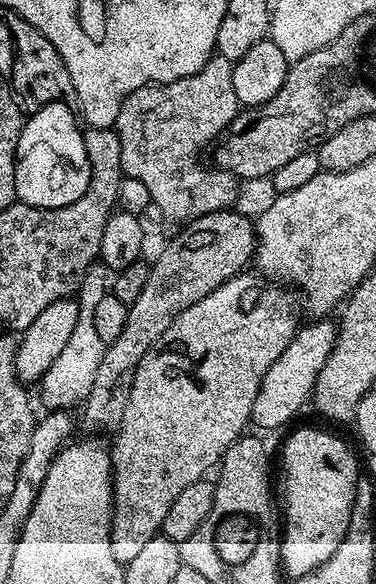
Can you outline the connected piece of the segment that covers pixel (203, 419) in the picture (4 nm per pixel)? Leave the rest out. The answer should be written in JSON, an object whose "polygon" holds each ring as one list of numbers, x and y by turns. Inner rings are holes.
{"polygon":[[242,273,236,275,234,279,228,279,223,285,219,285,219,289,215,289,215,293,207,293,207,297,203,297,203,301,195,301,195,305,183,309,183,313,179,313,179,317,175,317,175,321,171,321,171,329,167,329,163,333,163,337,156,339,151,345,151,349,147,349,147,353,143,353,143,361,139,361,139,365,135,369,135,381,131,381,131,397,127,397,127,409,123,409,123,421,115,432,117,440,111,443,113,524,109,526,109,540,111,541,111,553,115,553,115,561,119,561,122,565,132,561,142,551,143,545,147,545,147,541,151,541,151,537,158,535,163,525,163,517,167,517,171,505,175,505,175,497,179,497,179,493,183,493,183,489,187,489,187,485,206,478,210,474,208,471,212,467,214,470,220,464,221,458,227,453,230,445,246,434,251,423,251,405,255,405,255,393,259,393,259,385,263,381,267,369,271,369,271,365,275,365,275,361,279,361,279,357,283,357,283,351,287,349,287,345,291,345,291,341,295,337,299,326,296,315,297,307,299,311,298,296,290,288,278,285,260,274,249,274]]}

